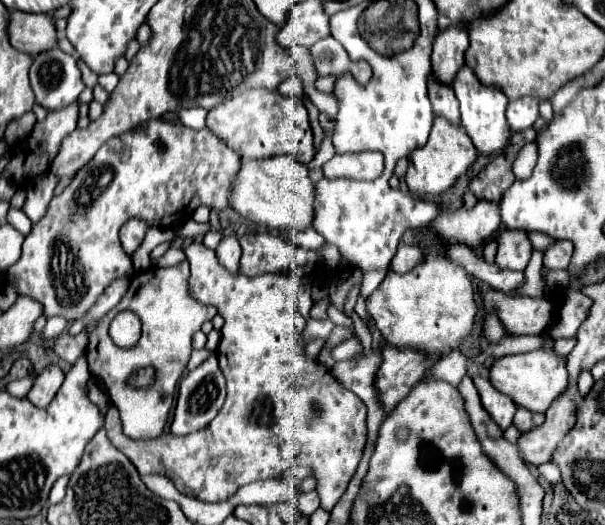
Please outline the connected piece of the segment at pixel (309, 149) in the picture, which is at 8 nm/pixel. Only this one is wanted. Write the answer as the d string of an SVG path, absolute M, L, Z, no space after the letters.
M246 90L220 106L212 108L206 126L232 150L242 154L242 160L262 160L278 154L288 154L298 162L308 164L314 158L312 130L308 126L308 112L294 96L284 96L278 90Z

